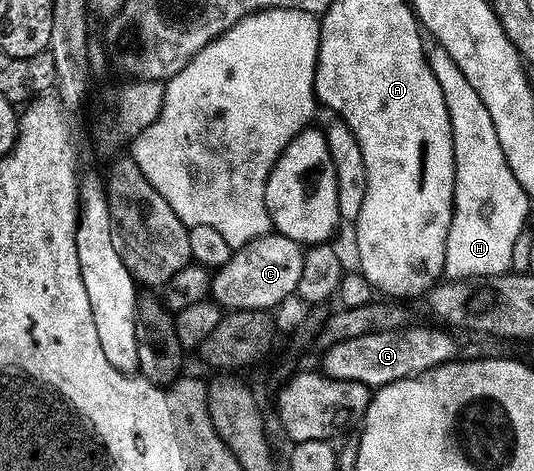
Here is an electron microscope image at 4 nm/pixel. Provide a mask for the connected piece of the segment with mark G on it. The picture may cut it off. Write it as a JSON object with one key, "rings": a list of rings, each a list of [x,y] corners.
{"rings":[[[410,325],[393,332],[369,333],[367,336],[341,341],[340,344],[335,344],[322,352],[322,374],[329,376],[330,379],[357,381],[372,389],[378,389],[387,383],[408,379],[443,363],[452,362],[459,351],[454,337],[451,336],[454,334],[442,326],[434,326]]]}

